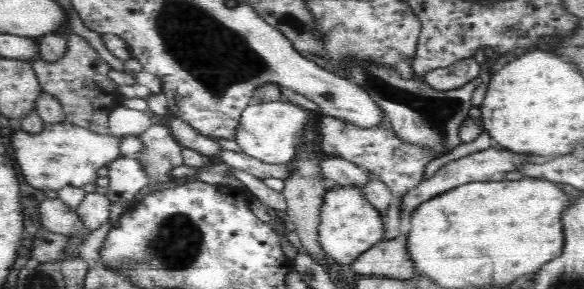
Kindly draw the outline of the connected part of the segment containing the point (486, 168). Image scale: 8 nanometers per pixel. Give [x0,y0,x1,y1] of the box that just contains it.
[401,146,542,218]

